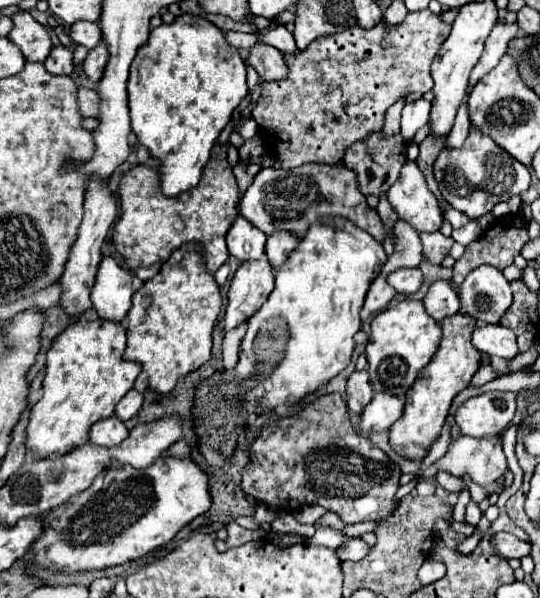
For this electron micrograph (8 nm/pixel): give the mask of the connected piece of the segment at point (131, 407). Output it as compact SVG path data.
M131 389L115 407L115 417L119 417L121 421L127 421L131 419L133 415L137 415L137 411L141 409L143 405L143 395L135 389Z

